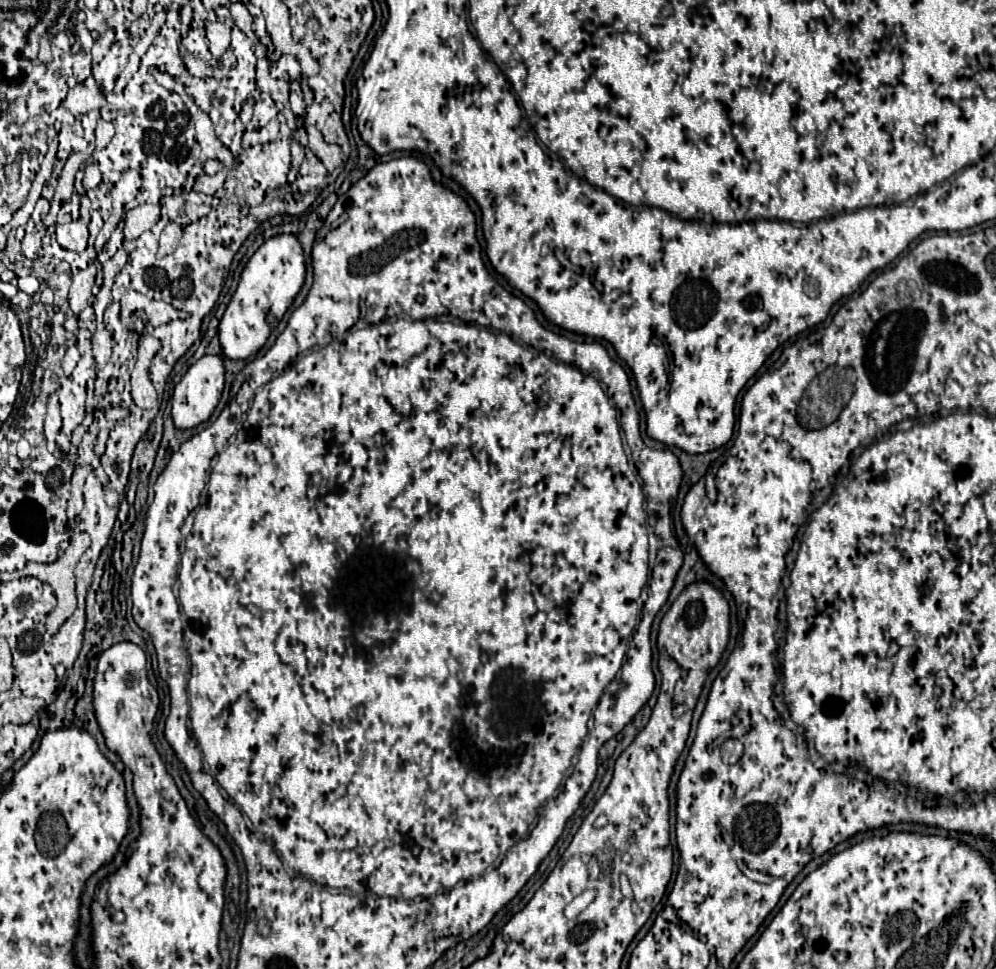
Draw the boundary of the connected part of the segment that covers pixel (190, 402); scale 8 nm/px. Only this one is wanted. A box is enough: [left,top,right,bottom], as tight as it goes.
[172,356,224,428]

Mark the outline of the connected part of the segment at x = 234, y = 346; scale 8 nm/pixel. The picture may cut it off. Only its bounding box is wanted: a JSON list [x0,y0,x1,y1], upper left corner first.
[218,234,306,360]

